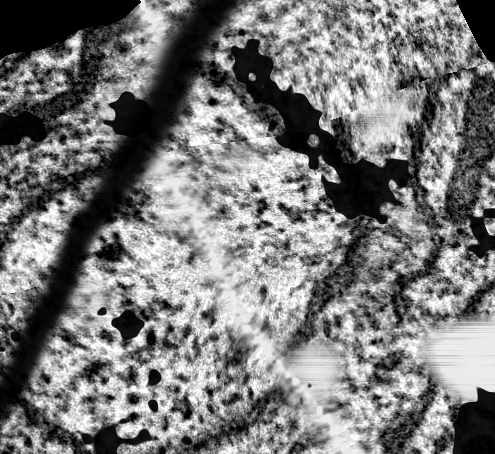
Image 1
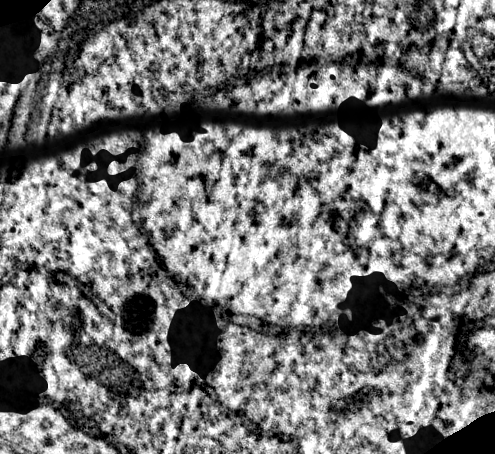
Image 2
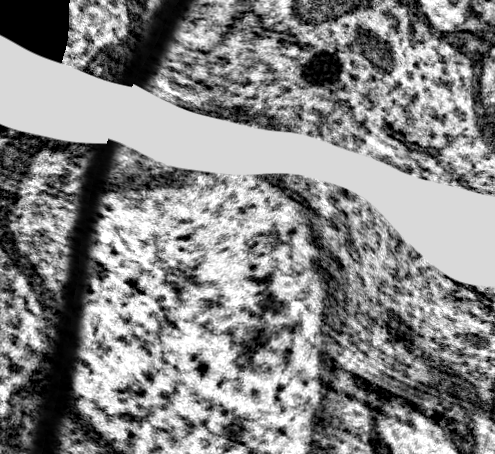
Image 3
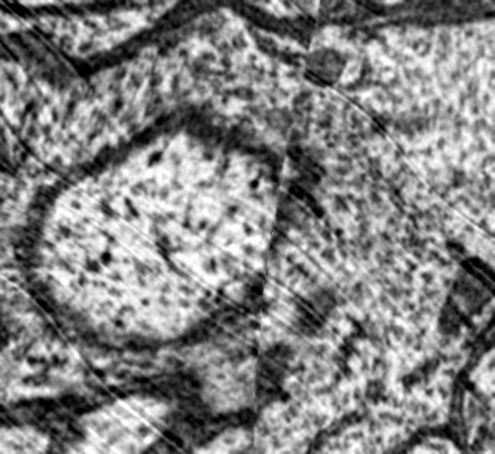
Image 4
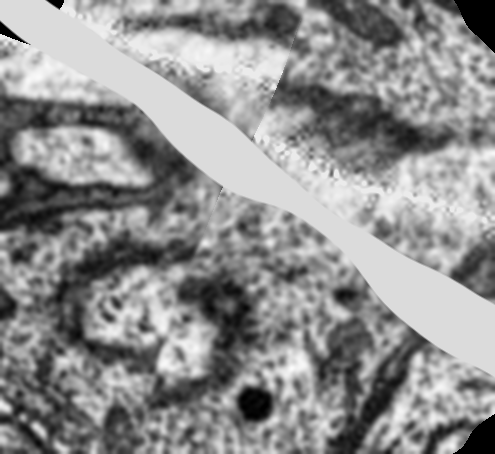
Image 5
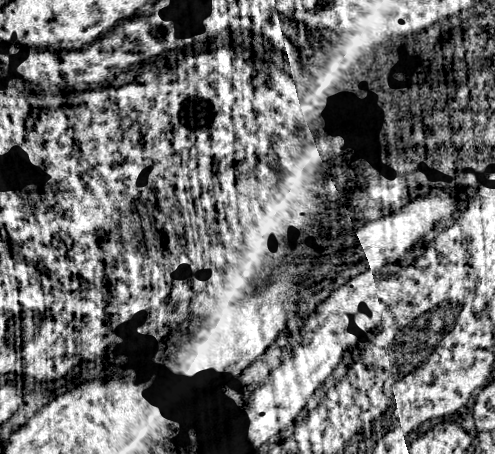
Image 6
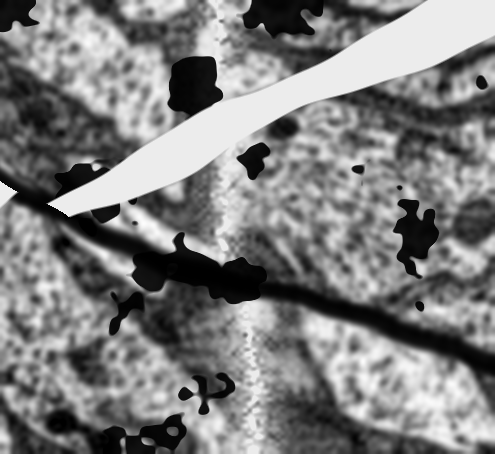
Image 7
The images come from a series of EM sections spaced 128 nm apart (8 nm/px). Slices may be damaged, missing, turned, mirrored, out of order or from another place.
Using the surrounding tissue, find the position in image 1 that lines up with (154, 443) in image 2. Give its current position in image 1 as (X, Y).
(488, 279)

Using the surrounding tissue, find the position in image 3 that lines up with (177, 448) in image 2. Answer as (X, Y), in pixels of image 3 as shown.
(448, 102)

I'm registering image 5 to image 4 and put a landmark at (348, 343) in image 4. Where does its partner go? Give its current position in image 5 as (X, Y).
(284, 1)

